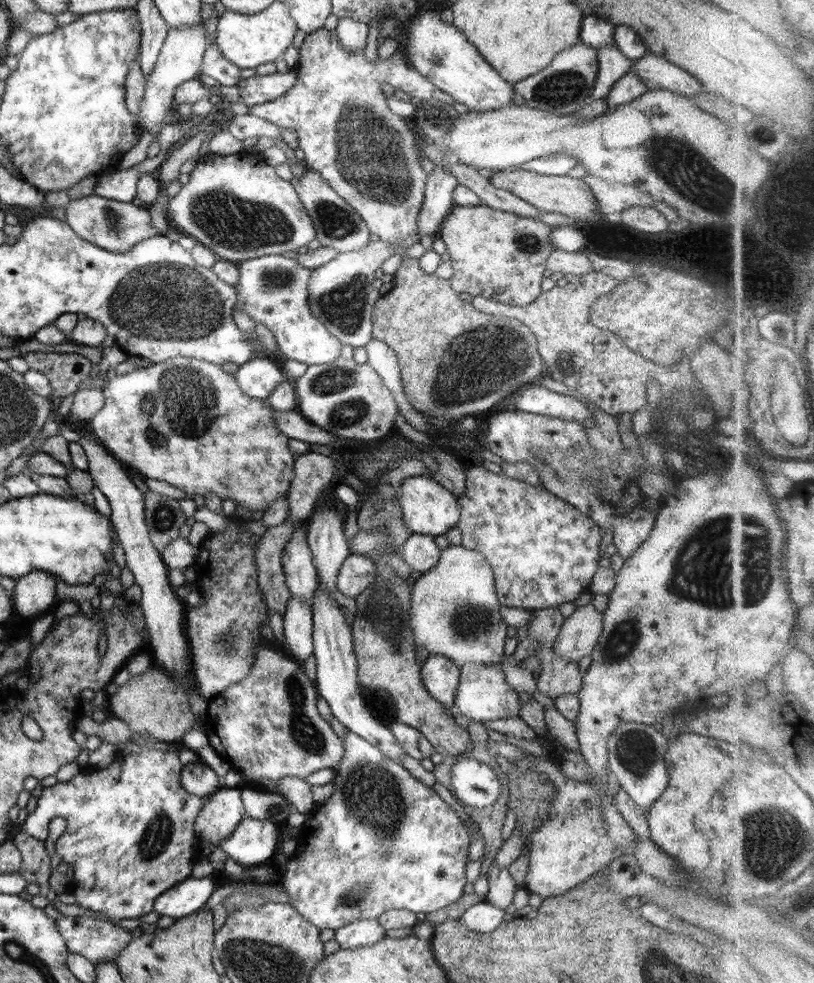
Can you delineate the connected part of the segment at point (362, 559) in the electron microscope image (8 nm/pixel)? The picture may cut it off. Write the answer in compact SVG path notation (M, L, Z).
M350 553L336 577L337 589L348 597L357 597L375 579L375 562L367 555Z

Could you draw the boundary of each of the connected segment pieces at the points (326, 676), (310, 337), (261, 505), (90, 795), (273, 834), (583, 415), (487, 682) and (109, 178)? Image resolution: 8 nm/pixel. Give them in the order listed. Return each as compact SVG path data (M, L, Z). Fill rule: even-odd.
M320 582L314 591L311 613L313 614L313 654L316 658L316 678L313 682L319 696L327 700L334 718L342 722L347 730L371 742L386 756L399 762L407 754L391 729L374 718L370 710L368 711L366 701L361 694L363 688L357 684L357 656L351 626L347 623L339 604L335 603L333 596Z
M266 255L255 259L248 259L238 263L239 279L235 284L236 294L239 296L238 302L242 302L240 307L248 316L260 324L264 324L276 338L282 359L298 360L308 366L328 364L340 356L343 343L338 340L322 324L315 314L310 310L308 304L308 283L313 269L304 268L296 259L280 255Z
M174 357L161 363L153 363L147 368L139 367L130 373L114 374L108 379L101 392L104 393L104 407L98 412L98 415L94 416L94 419L88 422L88 430L116 460L138 474L144 475L146 478L164 480L164 482L184 490L187 494L196 493L204 496L206 493L213 492L222 500L225 498L234 499L238 504L250 509L251 512L265 512L274 500L286 495L289 491L290 481L294 478L294 460L296 460L296 456L289 448L290 439L282 435L282 432L276 428L274 412L272 412L272 406L268 400L247 396L238 387L235 375L224 372L221 365L211 363L209 360Z
M120 745L118 756L106 768L90 770L84 766L79 774L76 774L71 780L58 781L53 786L43 788L41 795L37 798L36 809L34 812L28 813L27 818L21 822L21 832L27 832L30 836L44 841L48 836L48 823L52 818L61 816L66 820L67 827L55 842L55 852L62 856L63 862L72 867L74 876L68 887L71 894L76 898L76 905L92 912L105 914L110 920L139 919L154 911L154 902L158 899L158 896L162 896L170 888L176 887L184 880L192 877L194 864L201 859L199 856L200 839L194 830L194 821L201 813L205 797L194 796L184 790L184 787L180 784L182 767L182 762L178 759L176 750L161 750L144 745L124 745L123 747Z
M245 816L219 846L244 868L267 864L279 845L280 828L269 820Z
M540 384L521 388L514 396L514 404L517 411L560 418L566 422L578 422L584 428L592 428L596 422L593 412L582 402L551 392Z
M470 663L461 668L458 688L455 692L454 702L460 708L460 714L464 714L469 720L497 721L508 717L518 717L521 704L518 701L518 692L504 680L502 666L490 666L490 664Z
M152 159L142 161L129 169L117 168L114 173L107 172L98 176L98 182L94 193L108 200L132 202L137 197L137 184L142 173L158 171Z

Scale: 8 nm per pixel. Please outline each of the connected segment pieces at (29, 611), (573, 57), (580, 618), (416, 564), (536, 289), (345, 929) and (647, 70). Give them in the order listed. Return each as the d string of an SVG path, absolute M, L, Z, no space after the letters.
M34 570L15 580L11 593L13 610L20 616L36 619L58 603L58 578L42 570Z
M578 42L575 46L558 52L552 64L540 72L535 72L532 76L513 84L513 89L536 110L571 114L582 108L591 98L598 69L597 50L588 44Z
M592 603L577 607L560 627L553 649L569 661L588 656L598 642L603 631L603 613L596 610Z
M411 534L411 536L405 541L403 547L400 550L400 555L409 564L414 571L424 574L428 570L432 570L434 565L438 562L441 550L436 545L436 538L432 536L426 536L422 534Z
M455 205L452 207L450 214L444 219L444 222L440 225L440 228L437 233L437 237L442 238L447 246L447 253L450 254L450 262L454 269L454 275L449 280L451 282L451 287L459 294L466 292L466 294L472 294L472 296L483 296L484 298L488 298L496 303L500 303L502 307L507 307L509 305L514 306L526 306L531 302L534 302L543 291L541 288L544 285L544 281L546 279L542 279L542 273L547 269L546 259L550 252L552 252L555 248L551 243L551 230L553 227L548 226L544 222L539 221L539 219L526 218L511 212L504 212L501 210L496 210L495 208L490 208L486 205L478 205L478 206L458 206Z
M377 919L358 920L335 930L334 940L340 949L358 949L376 945L386 938L386 929Z
M653 53L636 60L629 72L635 74L648 89L669 90L687 97L702 90L702 84L695 76Z

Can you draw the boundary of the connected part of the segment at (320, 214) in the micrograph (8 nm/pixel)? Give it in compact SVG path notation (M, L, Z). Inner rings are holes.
M306 168L300 178L294 177L290 182L306 212L311 216L316 238L322 247L332 247L346 254L356 252L370 242L371 230L365 219L358 212L354 212L354 208L350 208L318 172Z

